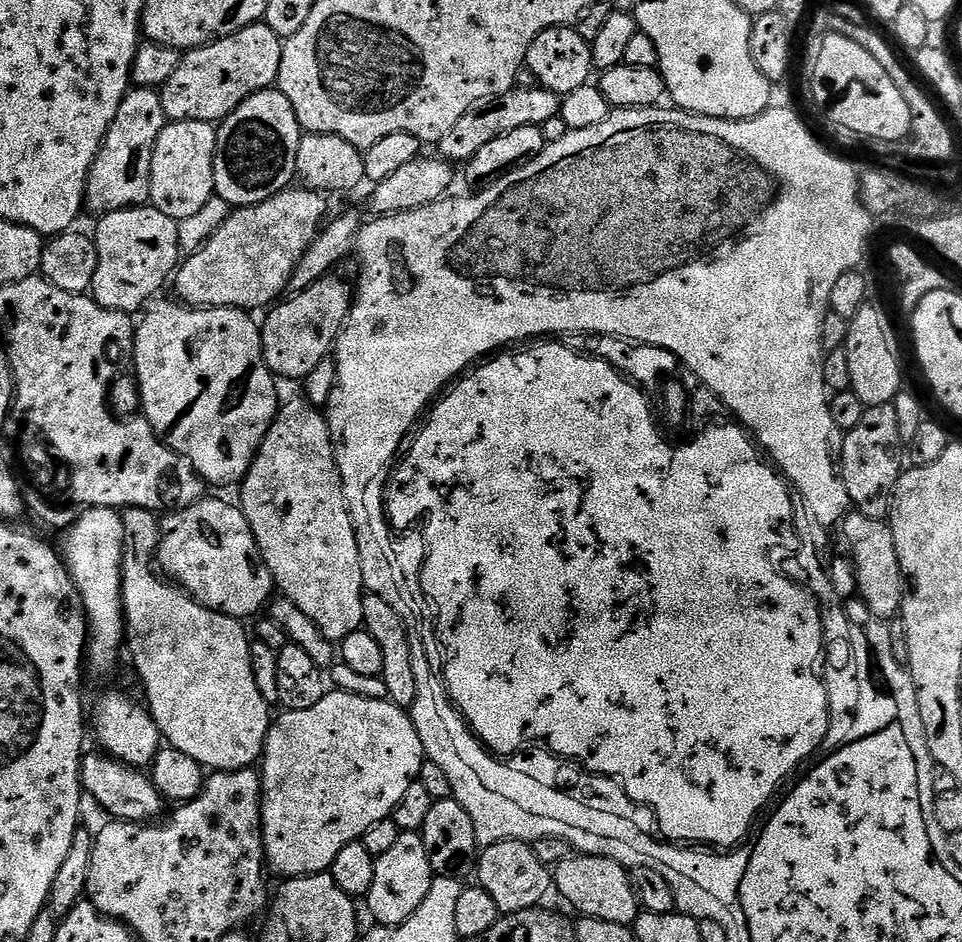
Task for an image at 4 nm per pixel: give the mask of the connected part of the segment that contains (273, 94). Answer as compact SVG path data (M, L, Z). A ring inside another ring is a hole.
M271 87L246 98L246 102L239 104L226 119L219 121L216 130L215 195L222 197L229 206L243 206L266 202L285 191L297 179L296 163L301 135L302 129L294 114L294 106L290 106L290 98L286 98L286 94Z

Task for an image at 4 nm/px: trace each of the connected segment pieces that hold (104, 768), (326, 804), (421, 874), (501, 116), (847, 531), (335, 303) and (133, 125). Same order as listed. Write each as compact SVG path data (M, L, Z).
M89 751L80 761L80 786L87 799L89 796L98 807L105 808L112 820L152 822L165 815L164 795L154 787L143 771L113 760L103 751L95 751Z
M339 690L329 691L310 710L285 711L280 715L284 716L271 721L258 768L266 864L280 878L324 874L345 846L363 841L370 826L389 819L406 790L419 781L426 759L422 738L418 738L411 715L391 700L362 698Z
M401 832L398 842L386 850L386 854L376 857L374 866L374 886L370 886L366 903L372 911L377 925L399 926L406 923L422 906L426 894L430 894L430 886L434 873L430 866L430 858L426 854L426 842L420 832Z
M517 86L511 92L501 96L493 96L490 100L485 100L476 107L466 110L462 118L458 118L450 134L438 142L439 155L453 165L463 165L472 160L486 142L494 142L494 138L502 138L502 134L510 134L510 130L522 130L522 126L534 126L539 128L541 124L550 122L550 118L561 115L561 97L555 96L550 90L539 86L523 88Z
M852 510L844 517L844 540L852 551L850 563L856 573L859 599L864 601L879 620L888 622L901 615L906 595L906 577L898 562L894 534L885 521L866 518L866 514Z
M336 274L324 276L318 282L314 282L314 286L281 299L267 313L269 316L262 320L260 333L264 360L272 375L281 381L303 382L306 374L310 374L310 370L314 370L318 362L329 359L352 312L353 299L353 289L349 285L347 288Z
M133 87L124 97L122 106L118 106L118 114L114 114L114 122L108 127L104 145L100 147L88 175L88 189L84 191L84 198L89 209L103 214L149 203L154 146L165 123L159 91Z

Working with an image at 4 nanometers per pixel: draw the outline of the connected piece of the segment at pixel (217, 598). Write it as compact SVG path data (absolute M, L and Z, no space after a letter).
M201 498L194 501L194 503L190 506L186 506L185 508L176 508L175 510L172 510L172 513L170 513L168 517L163 517L163 519L160 520L160 541L158 542L158 546L156 547L159 567L162 569L163 575L167 577L167 579L171 581L171 583L179 584L180 587L188 593L188 595L195 598L195 600L202 606L206 606L210 610L221 612L222 614L226 614L227 616L245 618L244 616L253 615L252 617L255 617L257 614L260 614L255 614L255 612L260 612L263 610L263 608L265 611L265 609L269 607L270 601L273 599L274 581L272 579L272 575L270 574L270 570L266 566L266 562L262 558L262 554L258 550L258 542L256 541L256 539L254 538L254 534L250 530L250 522L244 516L243 508L237 506L235 503L233 503L233 501L232 505L228 500L208 499L209 498Z

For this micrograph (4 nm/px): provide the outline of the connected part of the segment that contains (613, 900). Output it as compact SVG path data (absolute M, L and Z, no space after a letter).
M573 854L566 862L556 865L554 888L557 893L560 891L561 898L570 907L580 911L581 917L589 916L602 922L618 922L632 926L642 911L629 869L605 856Z

